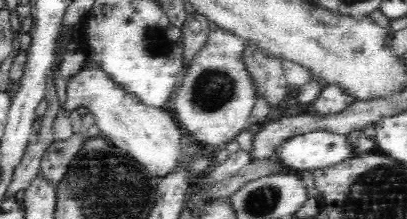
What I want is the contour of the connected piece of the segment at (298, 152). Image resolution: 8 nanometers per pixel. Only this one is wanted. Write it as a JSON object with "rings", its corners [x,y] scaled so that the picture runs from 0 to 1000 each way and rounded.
{"rings":[[[789,589],[710,630],[678,699],[695,753],[732,790],[808,772],[877,712],[850,612]]]}

